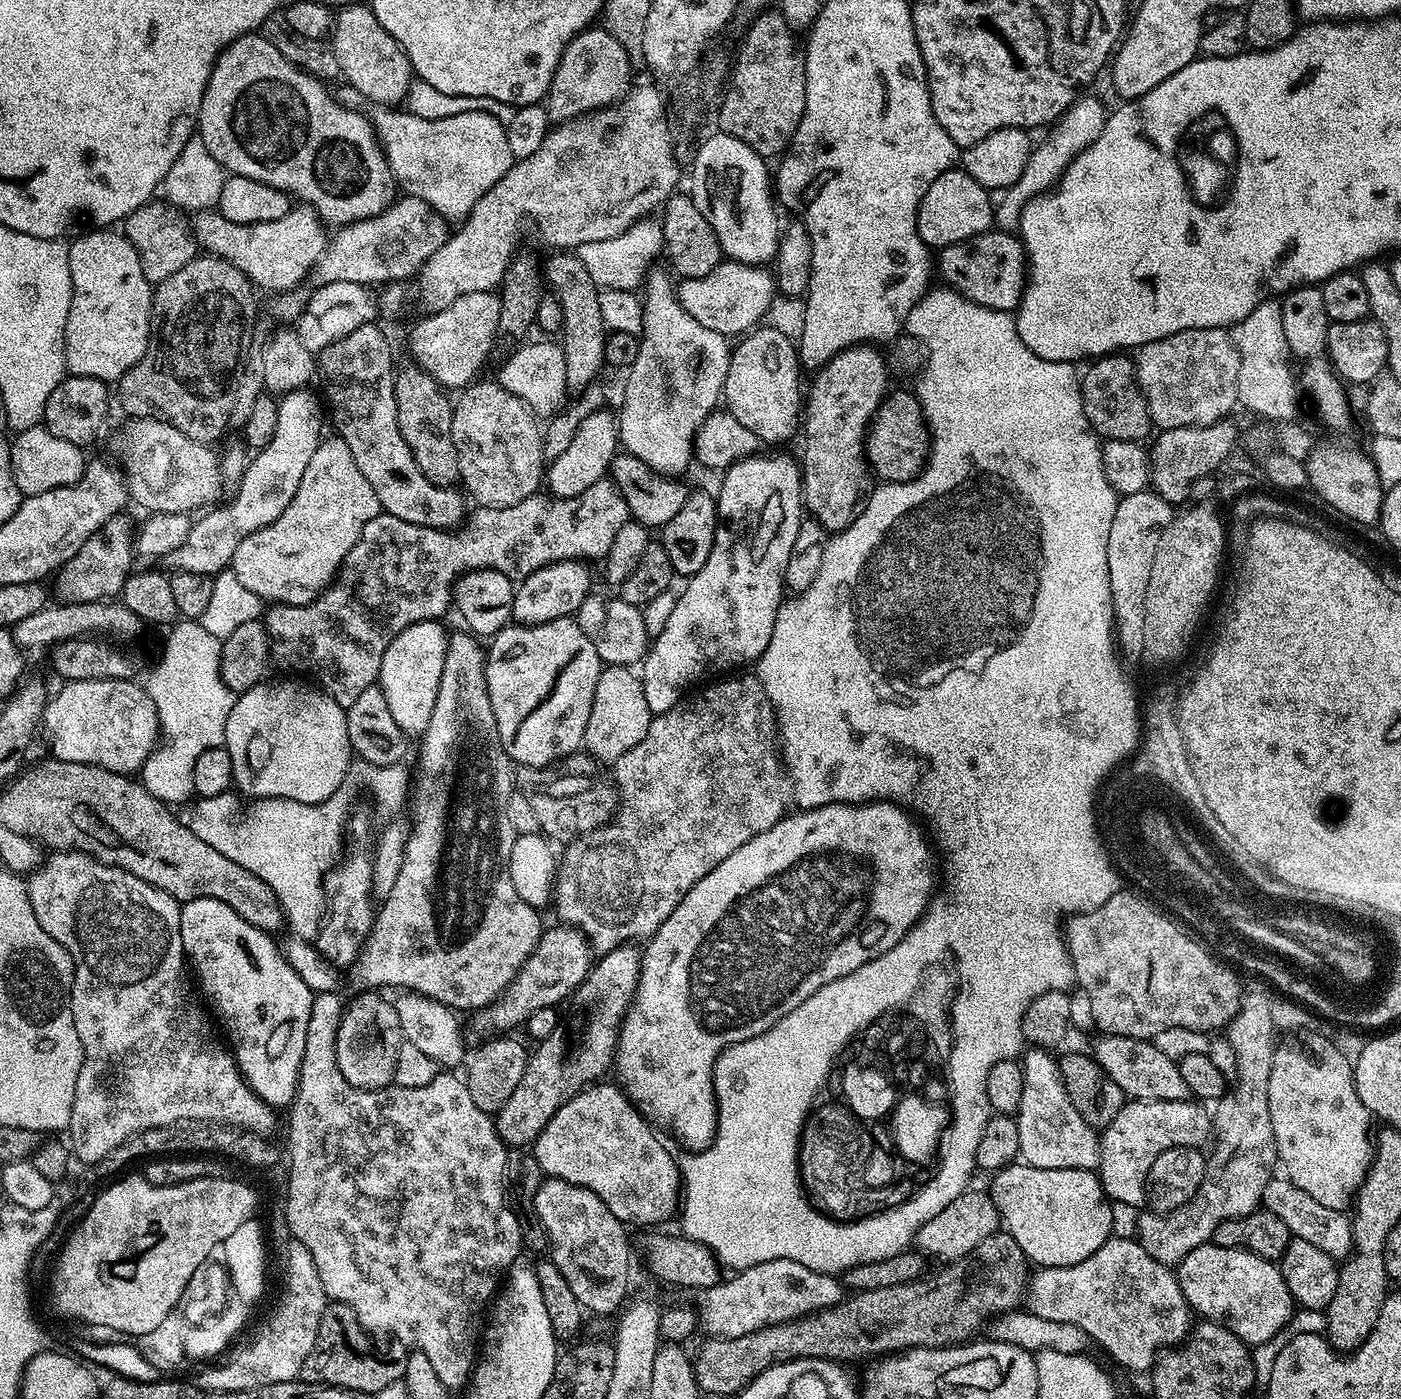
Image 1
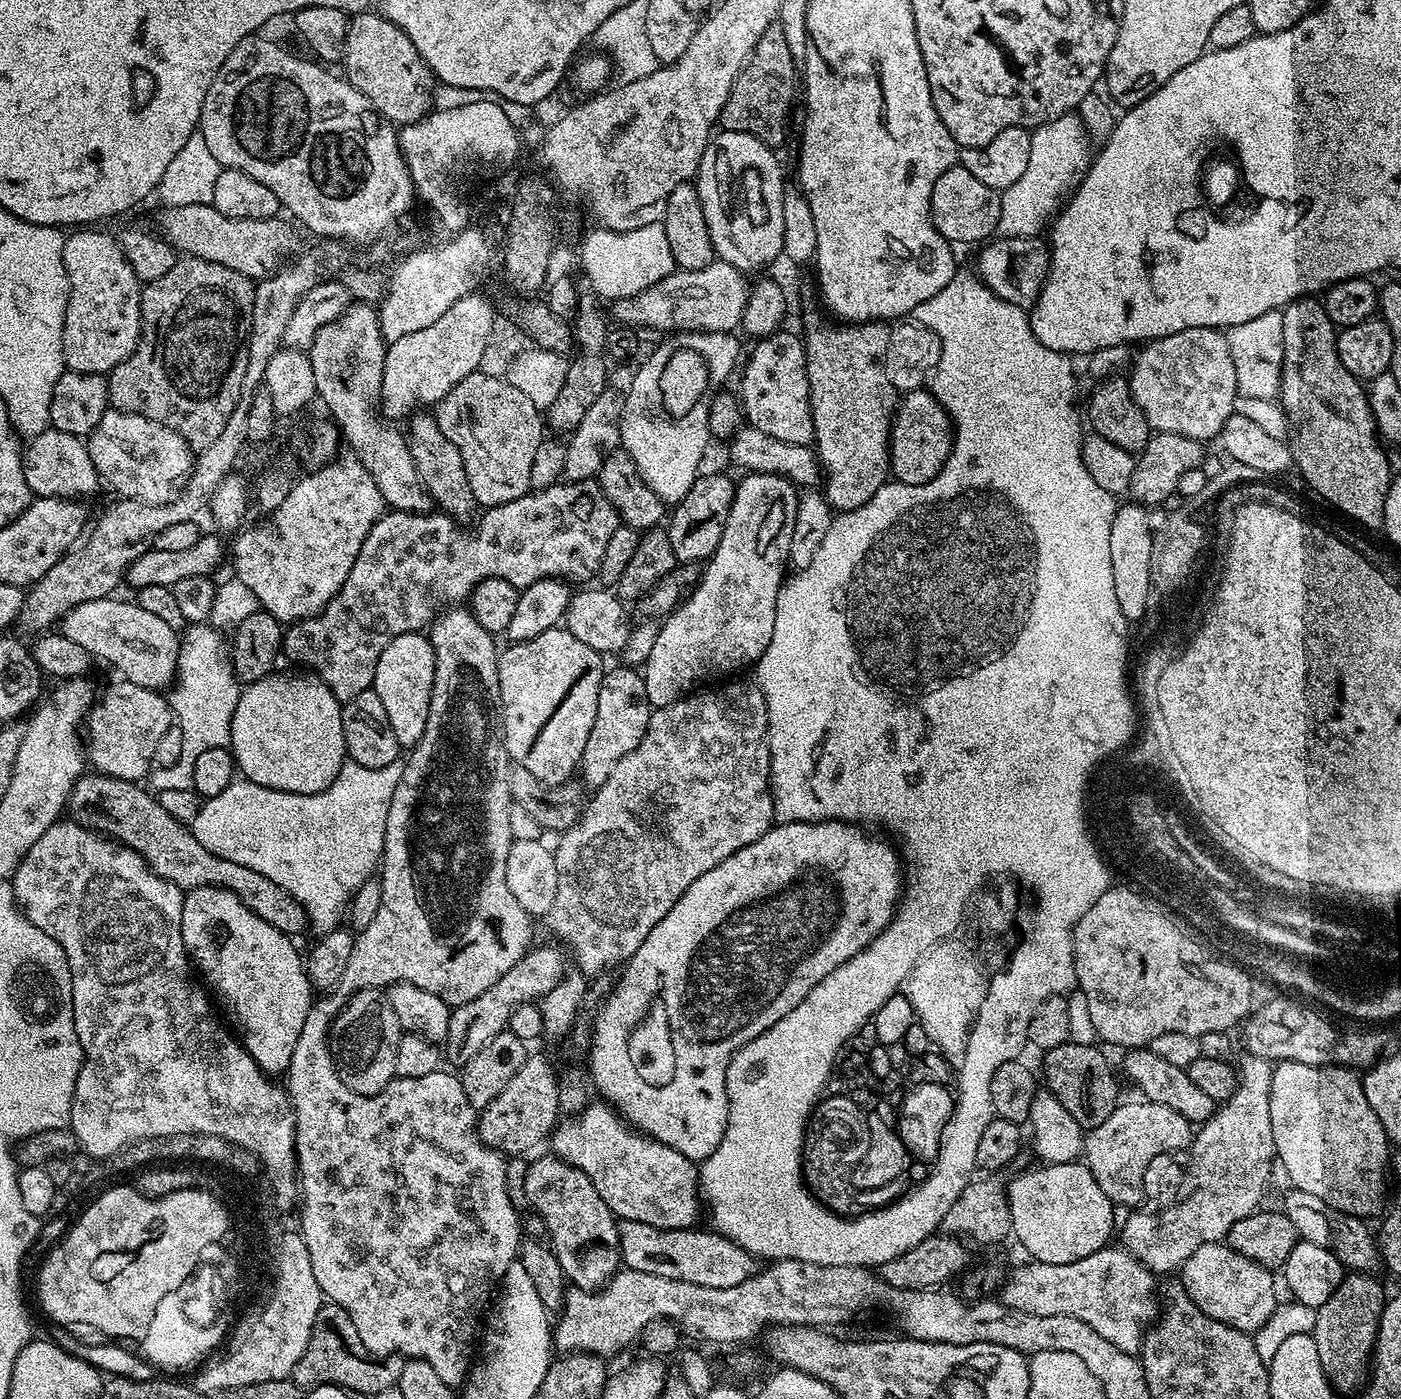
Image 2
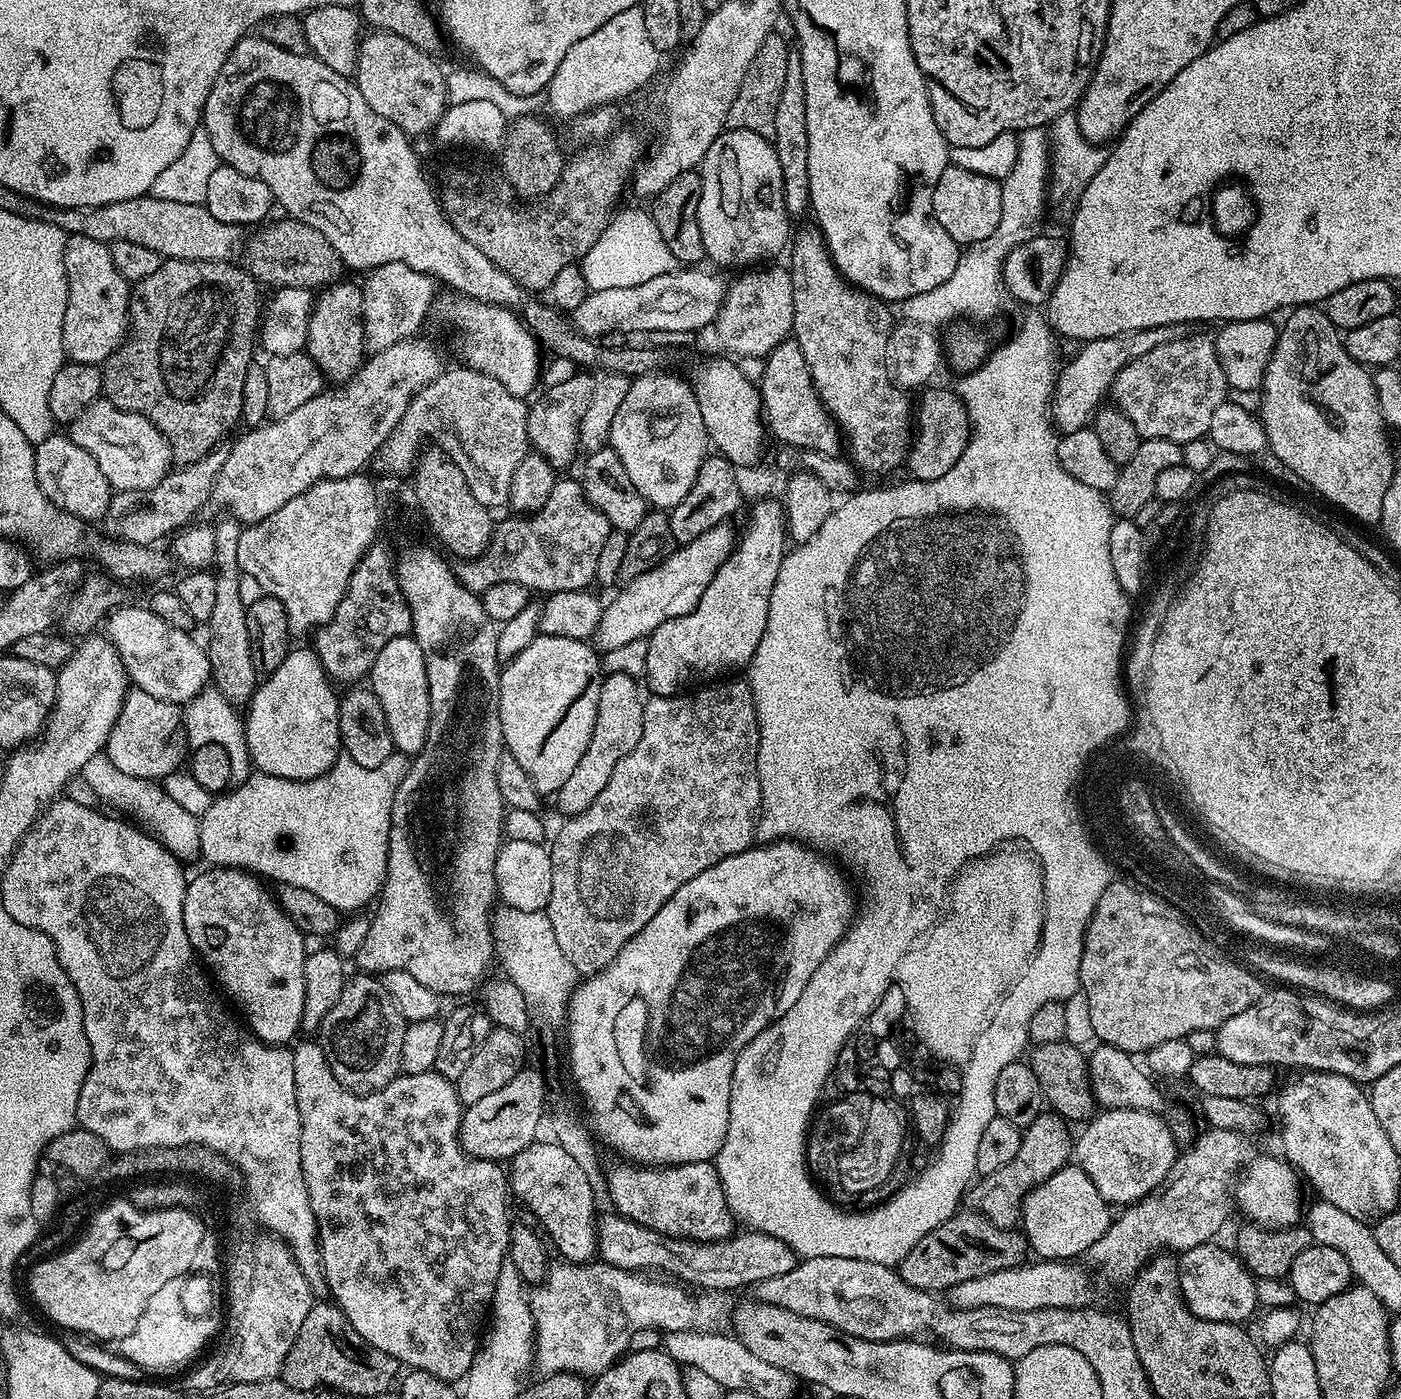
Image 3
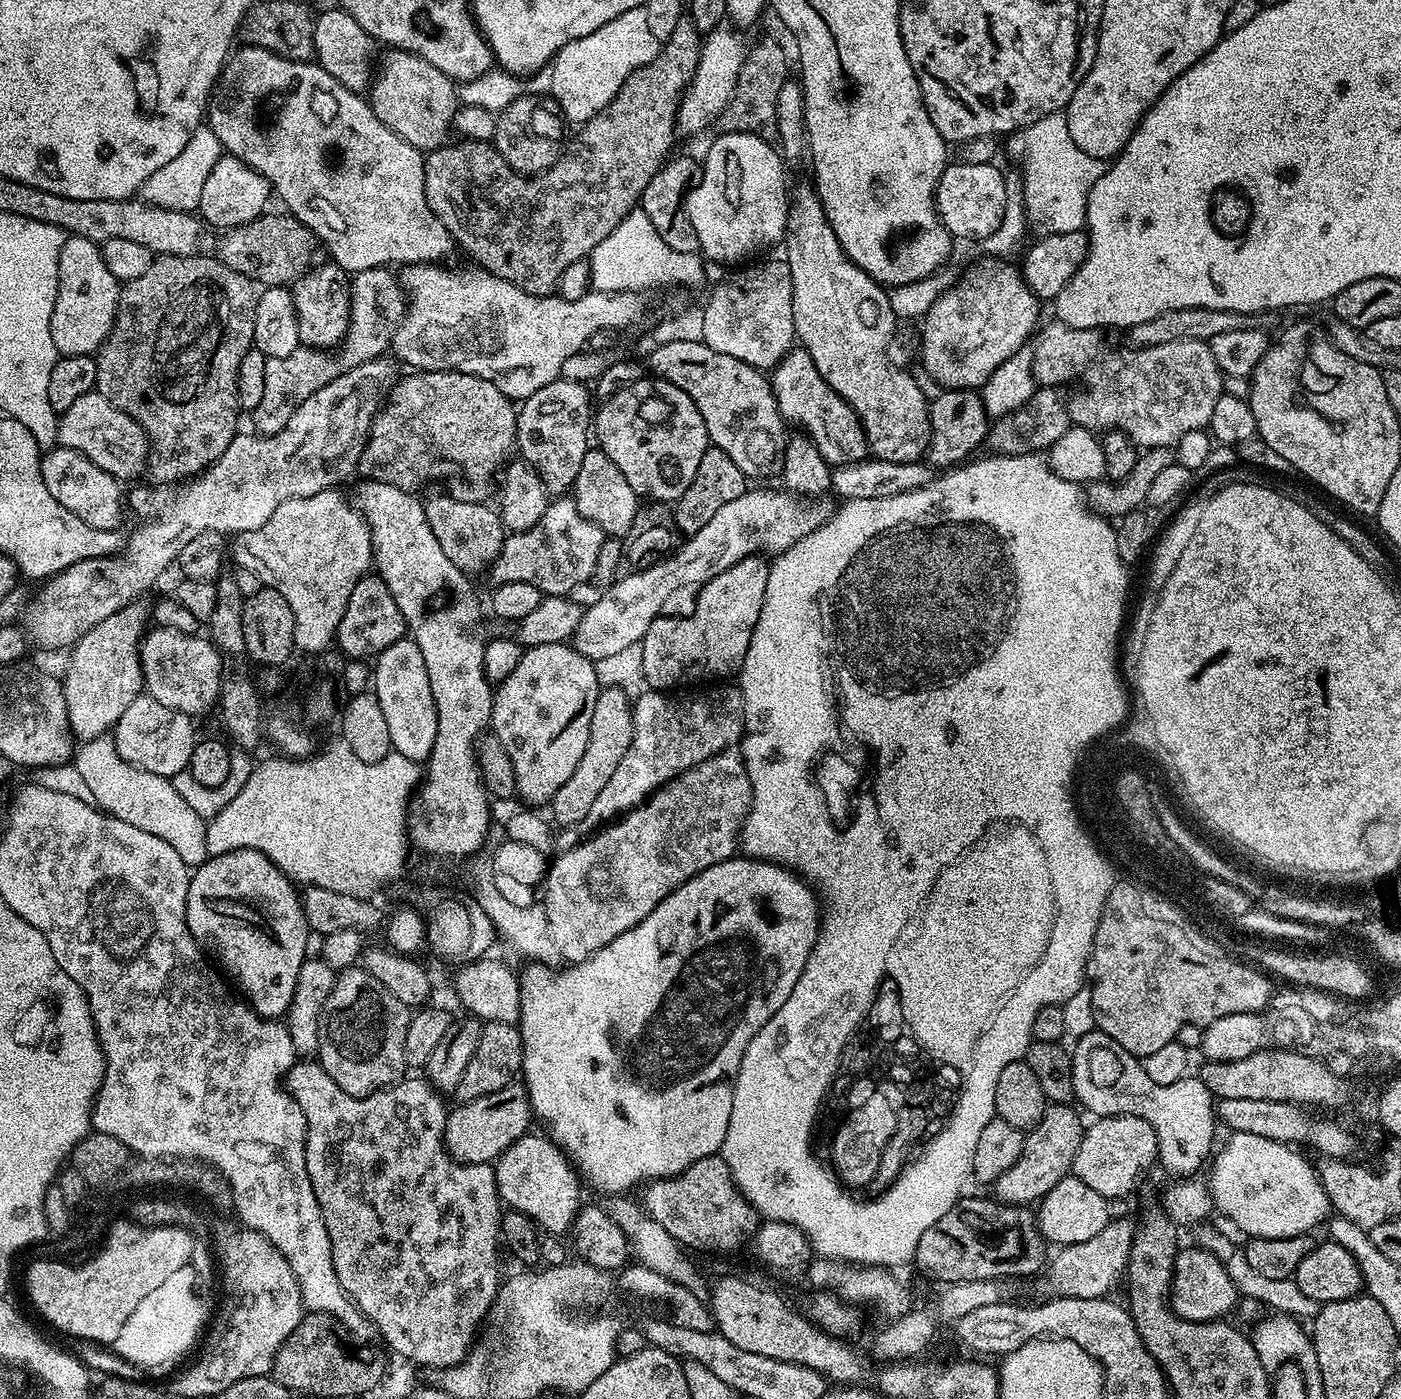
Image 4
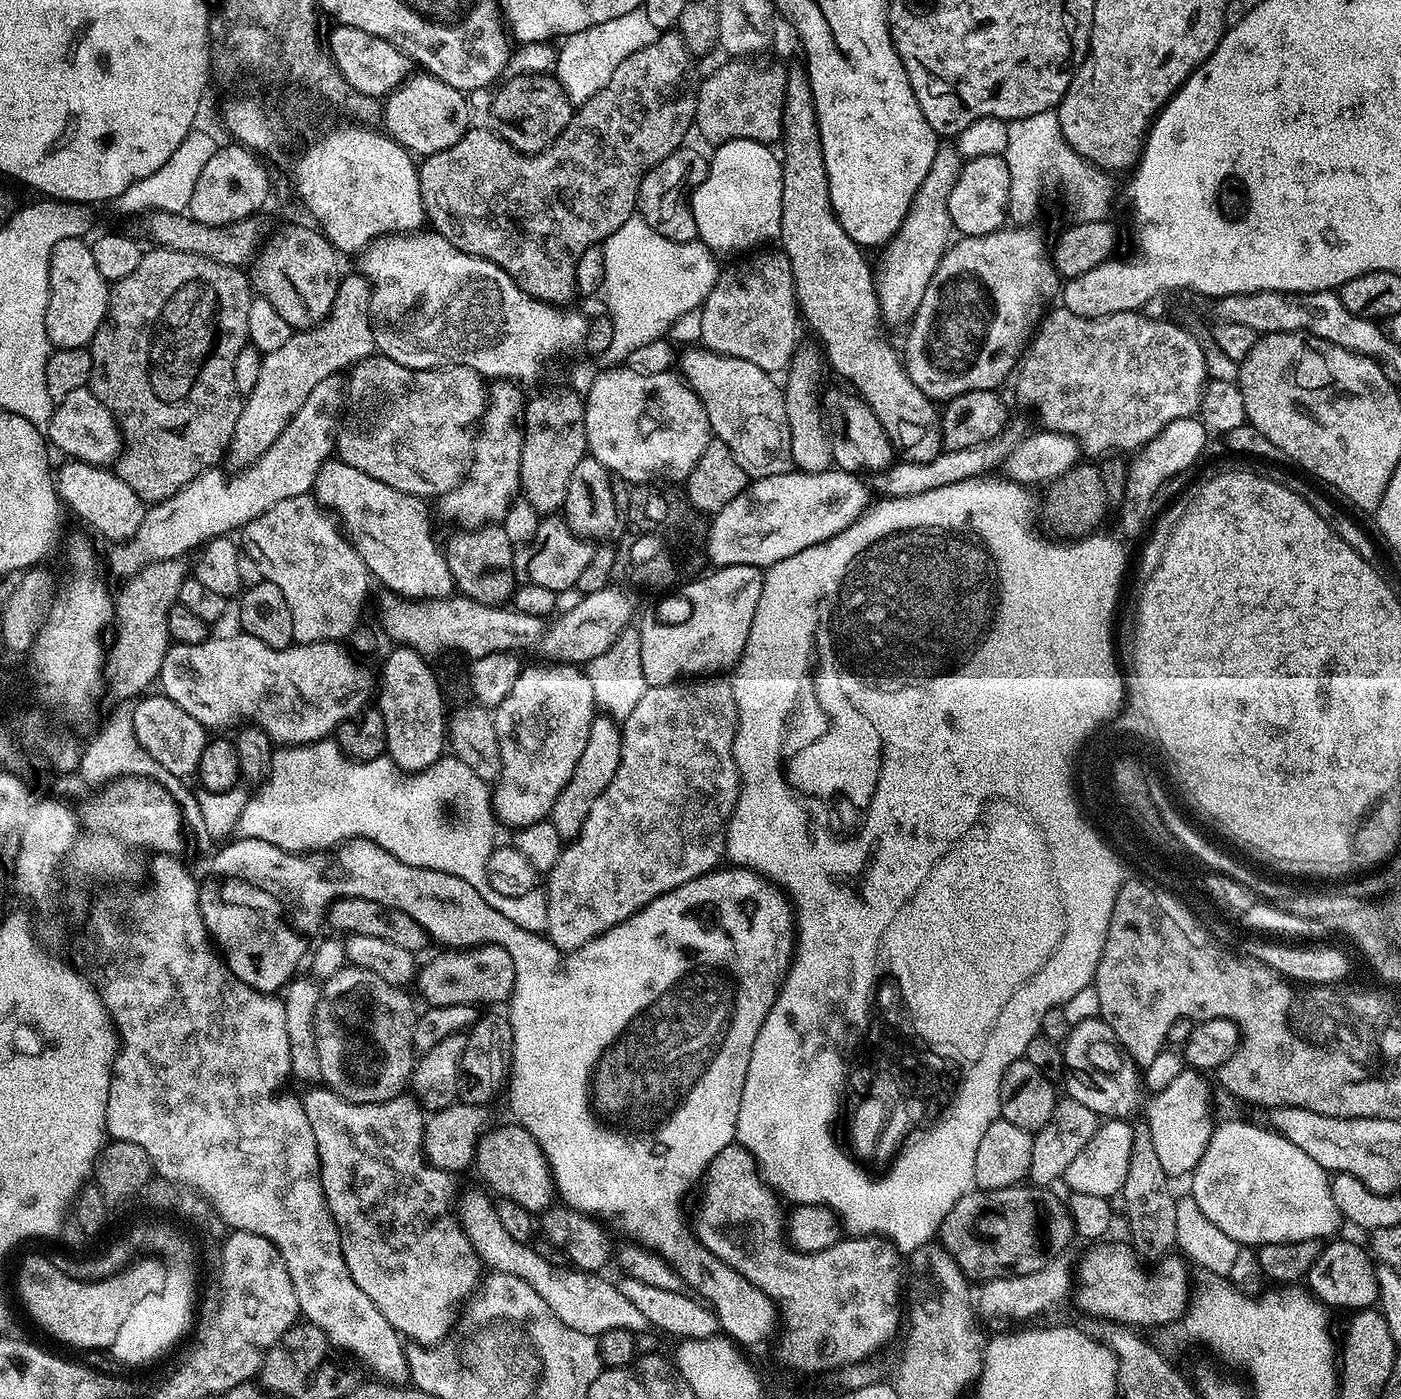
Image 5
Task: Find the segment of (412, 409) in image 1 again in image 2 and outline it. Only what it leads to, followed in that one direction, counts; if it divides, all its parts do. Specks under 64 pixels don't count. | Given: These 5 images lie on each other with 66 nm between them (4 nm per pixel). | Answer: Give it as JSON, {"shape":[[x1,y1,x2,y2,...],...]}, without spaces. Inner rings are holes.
{"shape":[[417,411,407,421,407,424,409,424,408,428,406,427,406,439,414,462,414,470,422,482,425,492,432,497,433,505,445,515,460,518,459,516,467,508,475,509,477,507,474,494,470,490,468,471,464,465,464,459,458,450,458,446,454,446,454,442,450,442,446,438,446,434,442,434,435,415,428,413,427,416,424,412,427,411]]}

